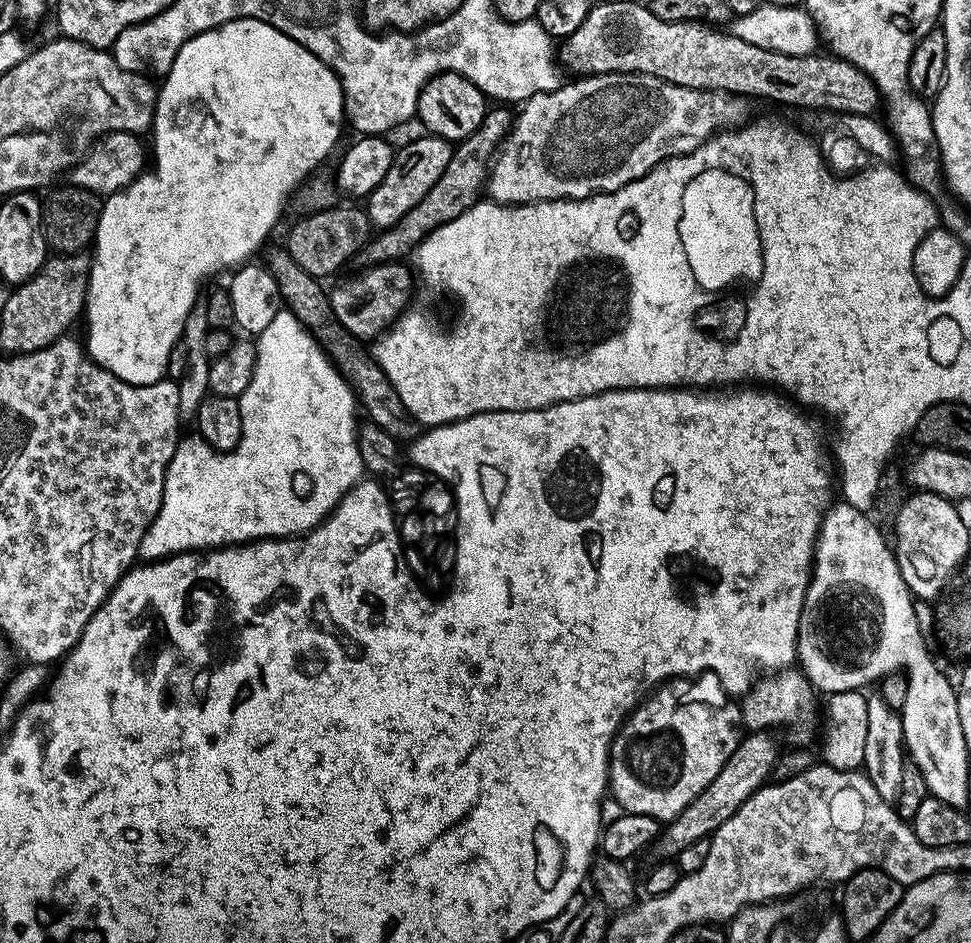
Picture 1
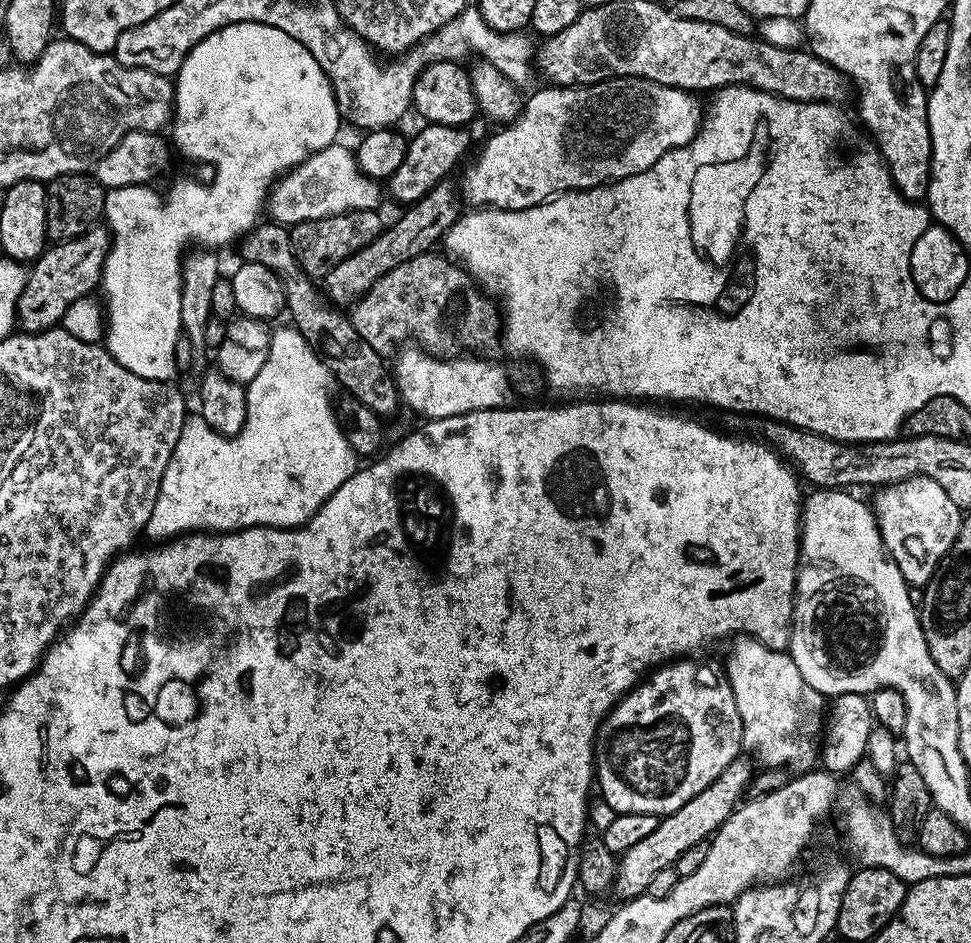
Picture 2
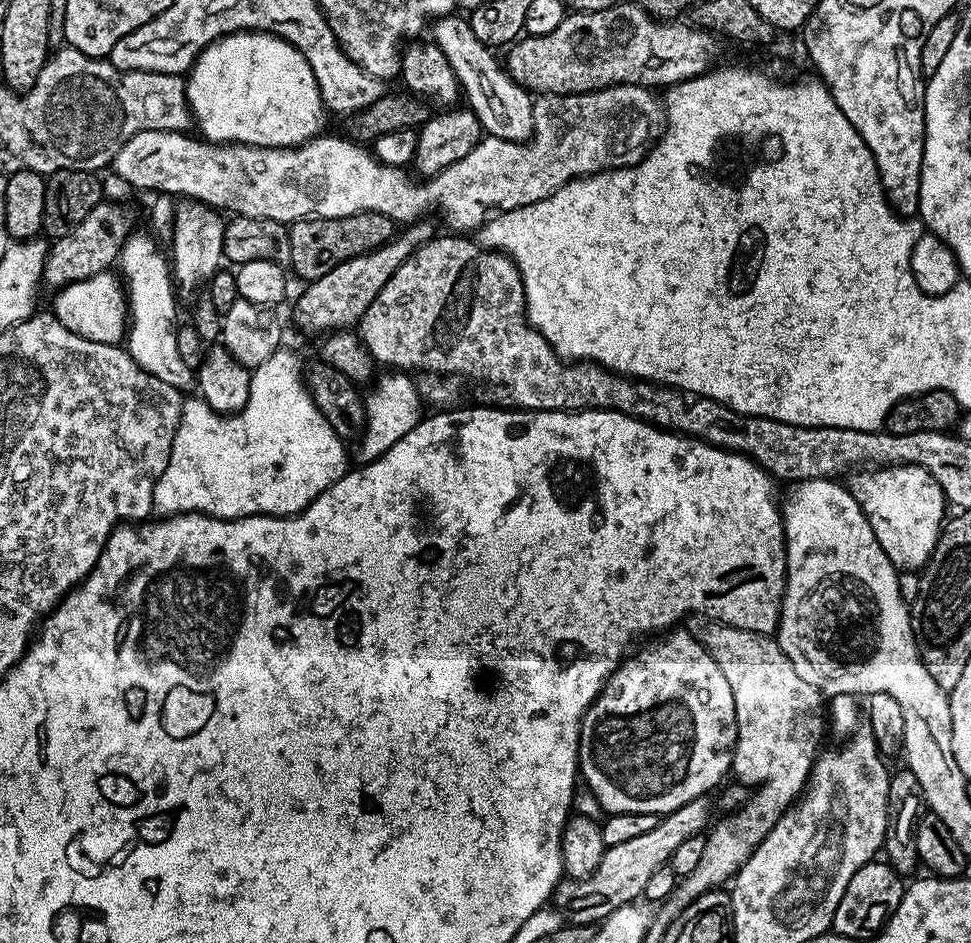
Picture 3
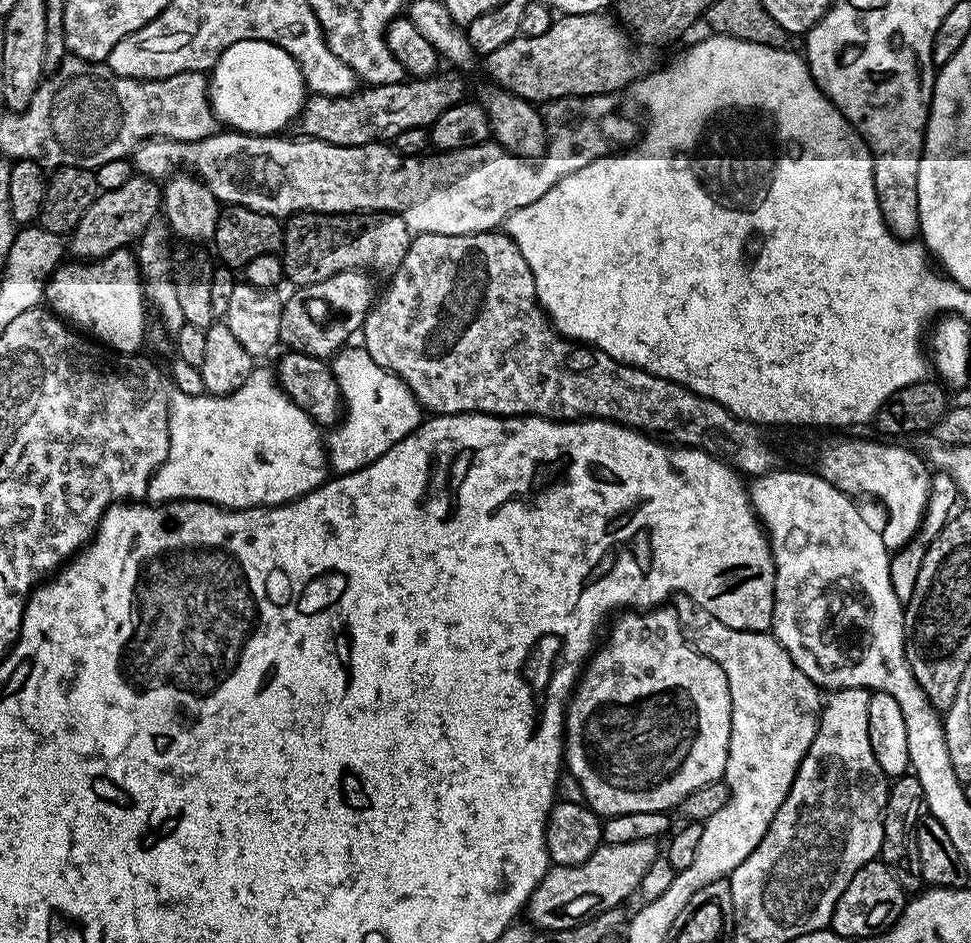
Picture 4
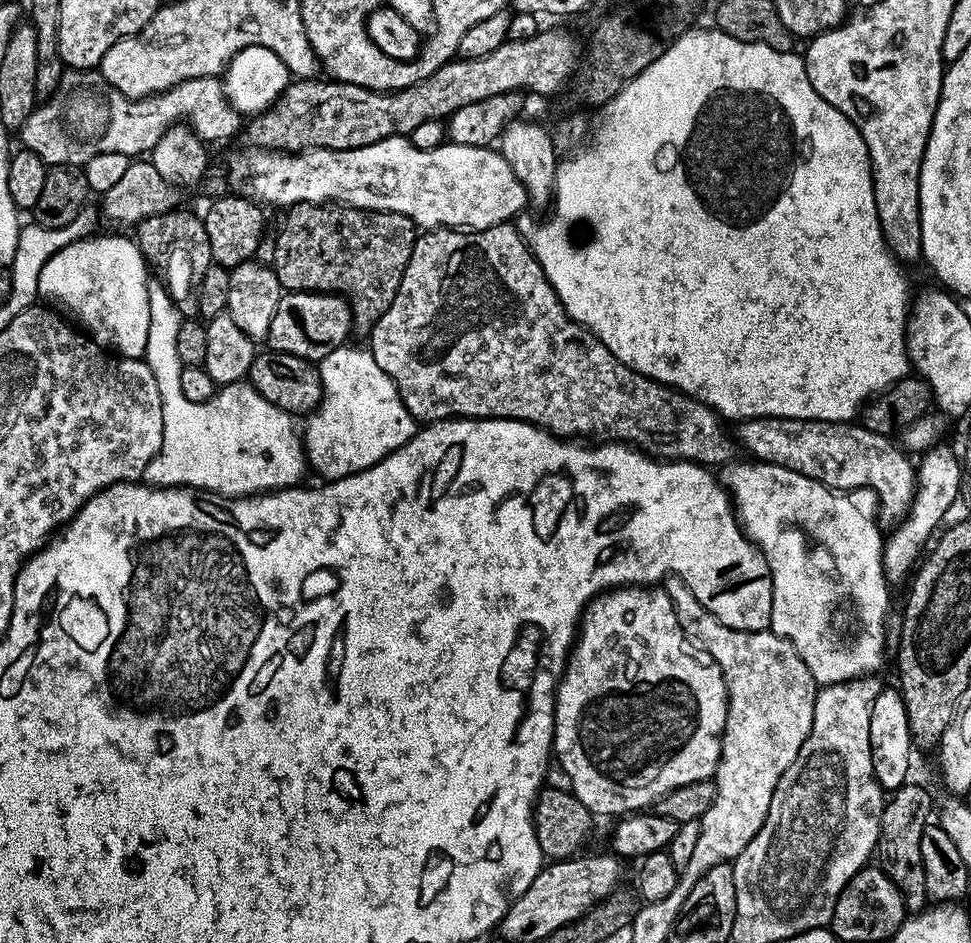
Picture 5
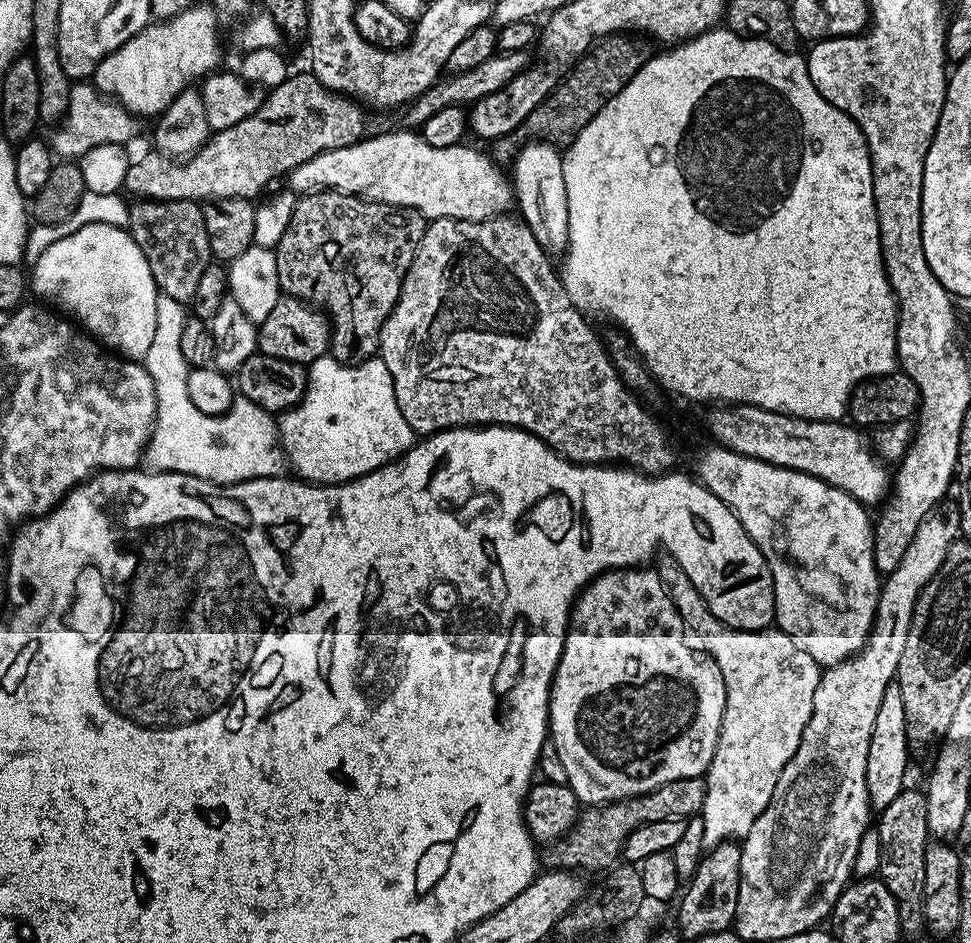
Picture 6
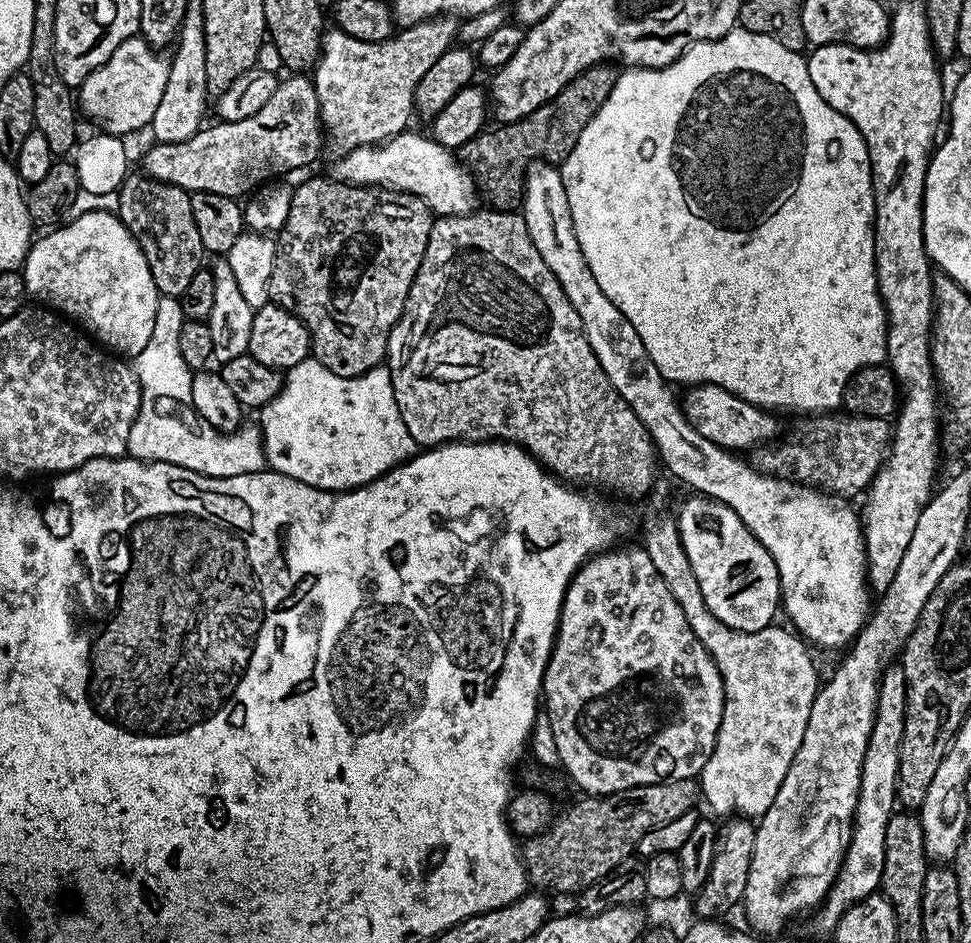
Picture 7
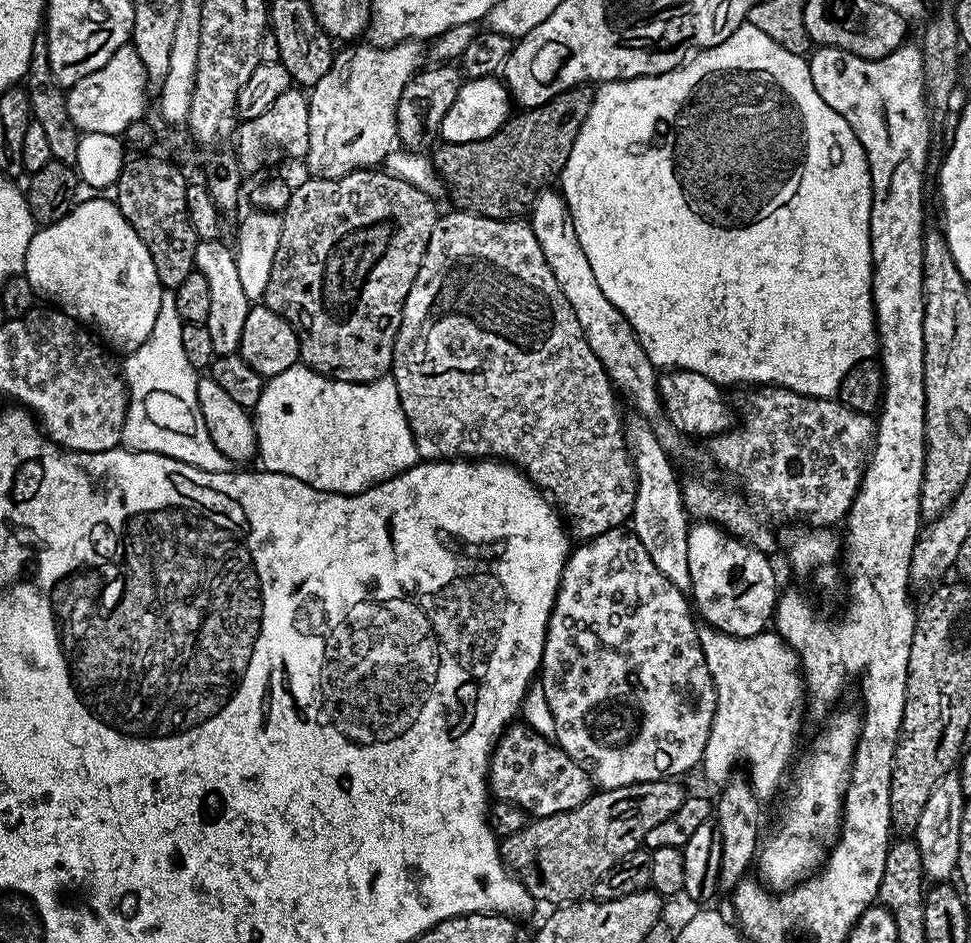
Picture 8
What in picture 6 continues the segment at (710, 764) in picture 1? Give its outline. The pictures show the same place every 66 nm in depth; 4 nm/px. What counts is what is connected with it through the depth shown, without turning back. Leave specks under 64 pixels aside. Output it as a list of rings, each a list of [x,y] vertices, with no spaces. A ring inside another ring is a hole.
[[[637,566],[635,568],[614,568],[610,572],[604,572],[602,575],[597,576],[596,579],[590,581],[588,587],[577,595],[576,602],[572,605],[571,617],[568,621],[568,633],[564,639],[564,649],[562,650],[560,661],[556,667],[556,673],[552,679],[552,692],[548,695],[548,731],[550,733],[550,742],[558,750],[558,758],[562,758],[562,767],[564,767],[566,774],[568,775],[568,787],[574,790],[574,794],[580,799],[581,805],[584,806],[599,806],[601,804],[612,804],[616,800],[629,800],[635,796],[640,796],[643,792],[652,792],[658,786],[669,784],[675,780],[704,776],[708,771],[710,762],[714,758],[714,750],[716,749],[718,734],[720,733],[720,727],[722,726],[722,714],[724,713],[724,707],[726,706],[726,686],[724,685],[724,679],[718,670],[718,666],[712,661],[712,657],[709,656],[707,652],[703,650],[697,651],[697,656],[692,653],[693,645],[691,643],[688,645],[687,642],[684,641],[684,636],[686,637],[684,623],[678,614],[678,610],[674,606],[674,602],[668,597],[668,592],[664,588],[664,583],[662,582],[659,571],[652,569],[651,572],[650,569],[644,567],[645,566]]]

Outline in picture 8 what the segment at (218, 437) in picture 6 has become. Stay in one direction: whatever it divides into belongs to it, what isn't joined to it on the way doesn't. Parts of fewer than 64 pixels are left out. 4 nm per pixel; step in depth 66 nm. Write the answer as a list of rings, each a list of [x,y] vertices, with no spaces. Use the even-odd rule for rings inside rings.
[[[165,290],[150,338],[122,360],[122,375],[128,386],[128,409],[120,439],[123,447],[134,452],[157,452],[195,468],[227,472],[230,461],[214,446],[200,413],[198,398],[190,391],[189,366],[182,354],[184,324],[178,314],[175,291]]]

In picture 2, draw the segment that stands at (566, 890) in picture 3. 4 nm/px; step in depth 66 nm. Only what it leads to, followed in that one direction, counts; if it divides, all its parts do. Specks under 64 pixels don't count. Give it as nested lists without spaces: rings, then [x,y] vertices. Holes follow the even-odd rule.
[[[737,758],[730,762],[730,766],[726,766],[726,770],[722,770],[722,774],[718,774],[718,778],[714,778],[714,782],[710,782],[710,786],[706,786],[706,790],[702,790],[702,794],[694,794],[694,798],[690,798],[686,806],[678,806],[678,810],[661,818],[654,834],[646,834],[642,842],[634,842],[634,846],[630,846],[619,857],[614,892],[624,900],[645,895],[651,880],[662,870],[673,867],[676,860],[682,858],[685,850],[690,850],[690,846],[698,846],[698,842],[703,840],[711,841],[726,822],[726,818],[730,818],[730,814],[740,807],[753,775],[753,761]]]

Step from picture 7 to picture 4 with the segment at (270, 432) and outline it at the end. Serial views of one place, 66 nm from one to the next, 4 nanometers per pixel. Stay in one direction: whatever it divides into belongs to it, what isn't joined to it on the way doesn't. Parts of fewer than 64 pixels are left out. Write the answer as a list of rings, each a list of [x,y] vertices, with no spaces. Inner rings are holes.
[[[345,346],[331,361],[340,387],[342,419],[326,436],[326,460],[331,471],[347,474],[373,464],[390,446],[402,442],[422,423],[422,409],[411,390],[393,372],[387,372],[362,346]]]

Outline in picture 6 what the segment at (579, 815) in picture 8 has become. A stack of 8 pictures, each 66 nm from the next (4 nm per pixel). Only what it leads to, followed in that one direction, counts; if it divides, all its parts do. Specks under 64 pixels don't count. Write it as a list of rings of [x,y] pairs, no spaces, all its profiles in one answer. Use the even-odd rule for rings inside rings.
[[[695,776],[663,784],[652,792],[643,792],[640,796],[629,800],[616,800],[612,804],[585,807],[571,832],[557,844],[547,845],[545,852],[548,853],[545,856],[543,853],[543,863],[545,860],[548,863],[545,865],[552,870],[579,870],[584,874],[600,871],[603,873],[621,859],[626,838],[630,838],[635,828],[650,822],[667,820],[687,822],[693,816],[703,813],[707,793],[707,779],[704,776]]]

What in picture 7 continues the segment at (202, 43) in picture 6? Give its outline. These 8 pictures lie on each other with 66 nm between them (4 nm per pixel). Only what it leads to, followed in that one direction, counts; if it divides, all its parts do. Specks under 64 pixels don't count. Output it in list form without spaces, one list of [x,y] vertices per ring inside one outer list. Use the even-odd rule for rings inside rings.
[[[137,34],[126,38],[98,70],[78,85],[79,111],[83,115],[85,112],[94,123],[100,124],[96,126],[111,136],[128,138],[139,128],[147,129],[154,118],[154,110],[158,110],[158,102],[162,102],[162,90],[166,90],[169,61],[160,55],[143,36]]]

